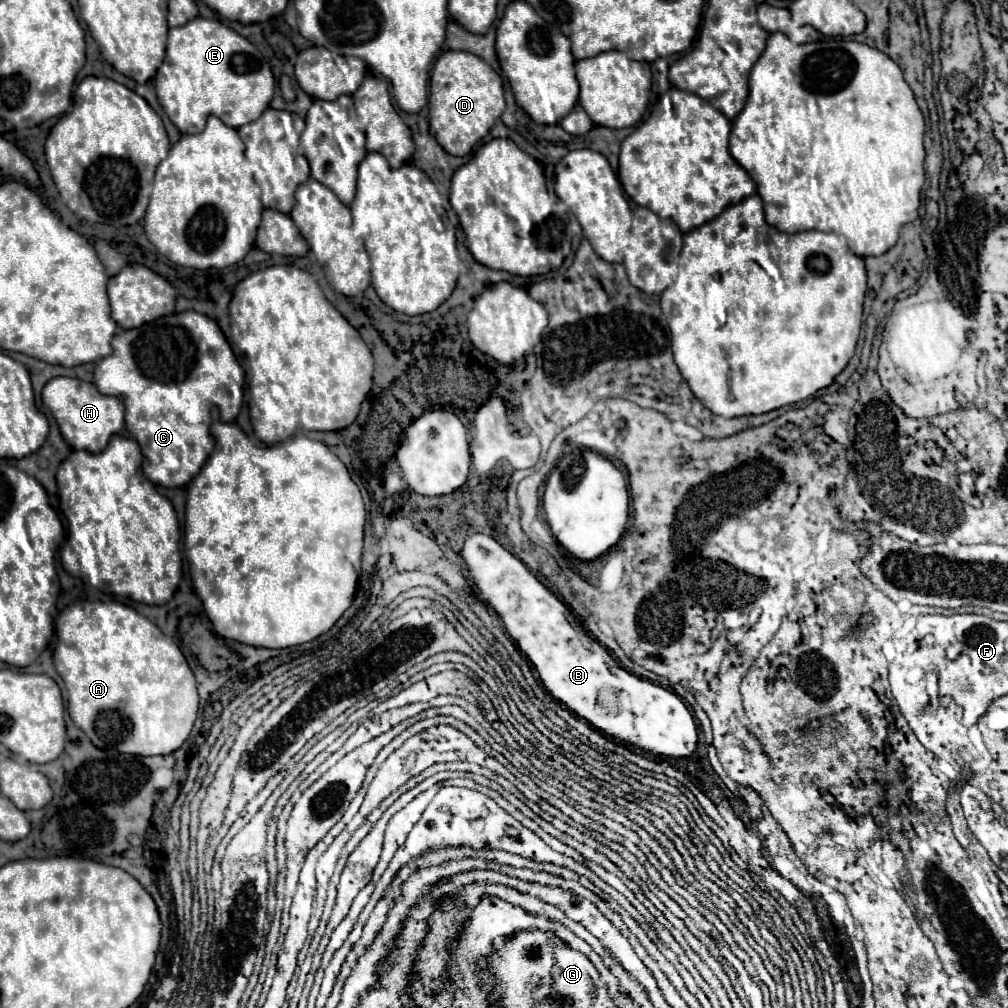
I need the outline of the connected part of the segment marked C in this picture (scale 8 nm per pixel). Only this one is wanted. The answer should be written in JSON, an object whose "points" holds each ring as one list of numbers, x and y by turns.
{"points":[[194,310,170,314,140,328,120,330,112,338,112,348,112,356,102,358,96,366,94,384,102,394,116,396,124,402,126,428,146,456,146,478,152,484,164,488,186,486,200,472,206,458,214,450,216,440,210,432,212,412,218,410,222,422,234,422,234,418,238,416,238,406,242,406,244,398,242,366,238,364,220,326,212,318]]}

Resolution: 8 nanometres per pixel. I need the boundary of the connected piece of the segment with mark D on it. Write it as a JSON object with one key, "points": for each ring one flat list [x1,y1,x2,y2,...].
{"points":[[444,50,429,84,430,134,452,156,466,156,490,132,506,108,504,82,482,58,462,50]]}

